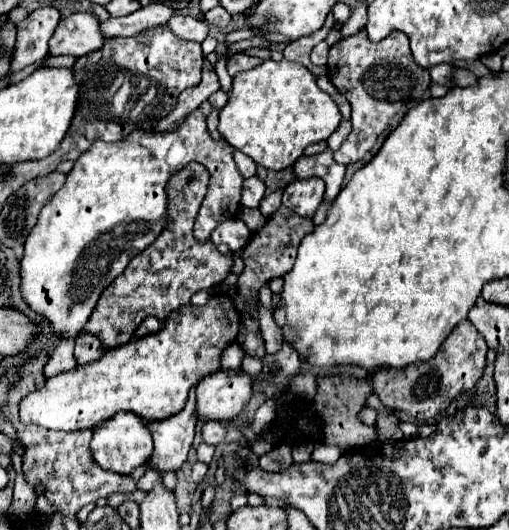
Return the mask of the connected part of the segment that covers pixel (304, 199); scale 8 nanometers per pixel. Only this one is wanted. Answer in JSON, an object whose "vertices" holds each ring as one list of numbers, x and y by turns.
{"vertices":[[296,179,282,193,282,205,300,217,312,217,324,197,320,179]]}

